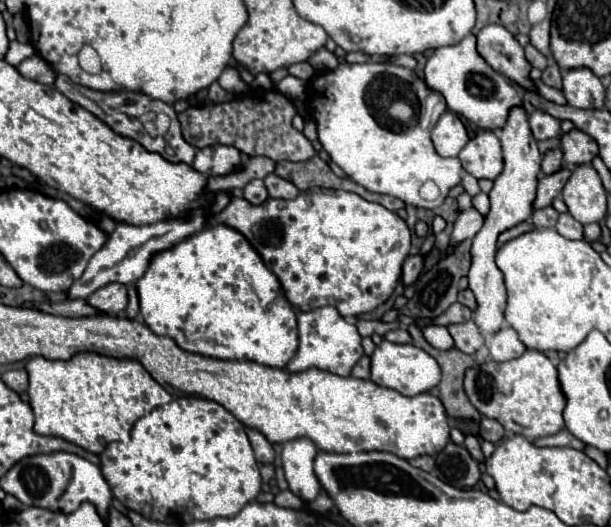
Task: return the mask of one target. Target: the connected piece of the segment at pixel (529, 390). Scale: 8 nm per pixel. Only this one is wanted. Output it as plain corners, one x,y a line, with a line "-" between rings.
528,349
524,355
494,363
488,361
480,367
468,369
464,377
464,391
470,403
488,419
496,419
504,429
510,429
528,439
554,435
564,429
562,409
564,397
558,385
556,367
546,355
532,355
536,351

